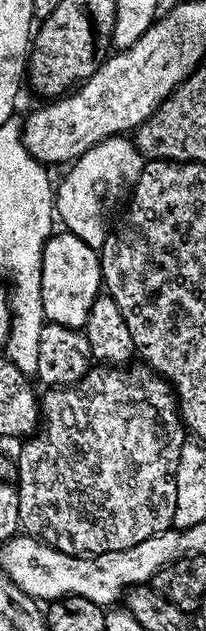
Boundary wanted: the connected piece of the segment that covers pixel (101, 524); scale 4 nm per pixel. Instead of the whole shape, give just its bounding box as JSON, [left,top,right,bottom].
[16,366,186,555]

